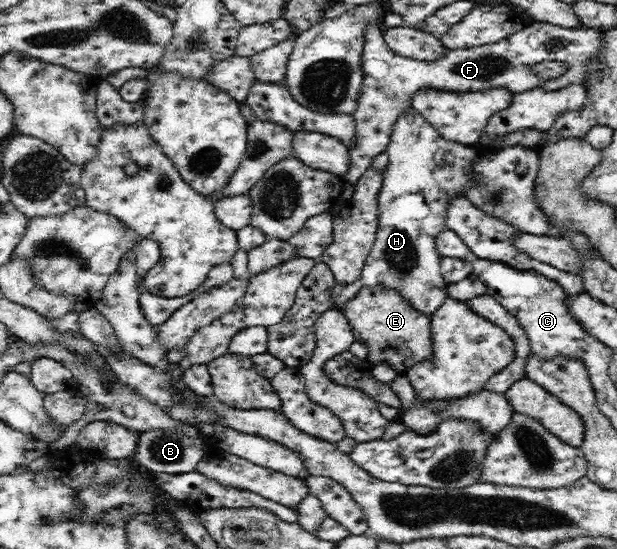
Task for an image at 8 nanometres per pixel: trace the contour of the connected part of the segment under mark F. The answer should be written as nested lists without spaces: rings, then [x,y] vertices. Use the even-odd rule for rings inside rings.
[[[530,21],[522,30],[516,31],[512,36],[504,38],[496,44],[474,46],[466,50],[450,50],[446,58],[438,62],[418,62],[396,55],[385,45],[382,25],[372,26],[368,30],[367,44],[364,46],[363,67],[364,85],[360,94],[359,105],[353,114],[353,135],[345,144],[348,151],[348,168],[343,177],[349,185],[355,185],[360,180],[361,174],[374,161],[379,154],[386,153],[388,144],[396,122],[412,109],[412,102],[416,94],[422,90],[436,90],[440,93],[477,94],[481,91],[503,89],[512,93],[525,92],[530,88],[544,86],[545,90],[559,90],[568,84],[581,84],[580,79],[585,73],[585,60],[595,53],[601,37],[600,31],[588,28],[563,27],[544,21]],[[557,61],[564,63],[563,71],[551,77],[544,78],[540,75],[539,66],[544,62]]]

